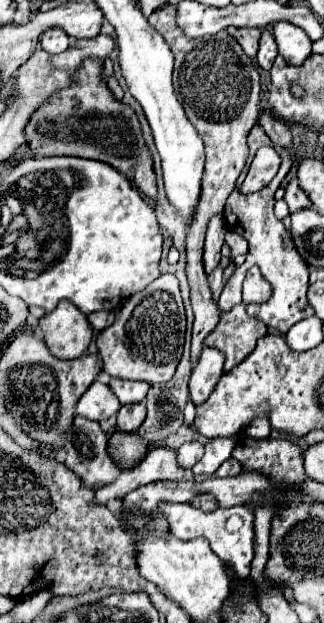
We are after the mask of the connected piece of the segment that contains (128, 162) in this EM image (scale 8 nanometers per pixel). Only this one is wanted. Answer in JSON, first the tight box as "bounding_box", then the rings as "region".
{"bounding_box":[25,58,155,198],"region":[[[89,58],[75,74],[77,82],[53,94],[49,104],[37,110],[25,128],[29,150],[37,156],[81,156],[107,162],[133,180],[145,196],[155,198],[155,170],[137,116],[131,106],[117,102],[109,88],[101,84],[101,72],[103,64],[97,58]]]}

